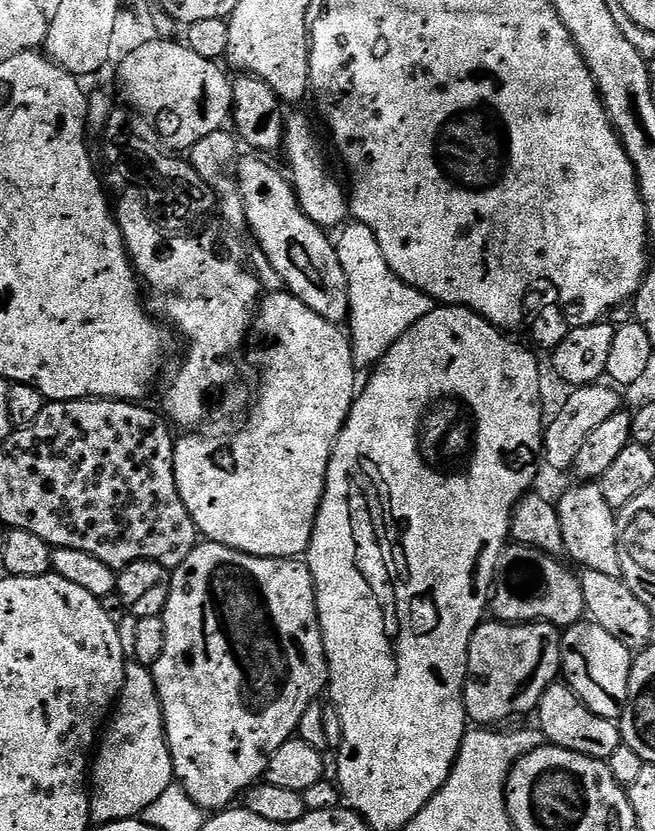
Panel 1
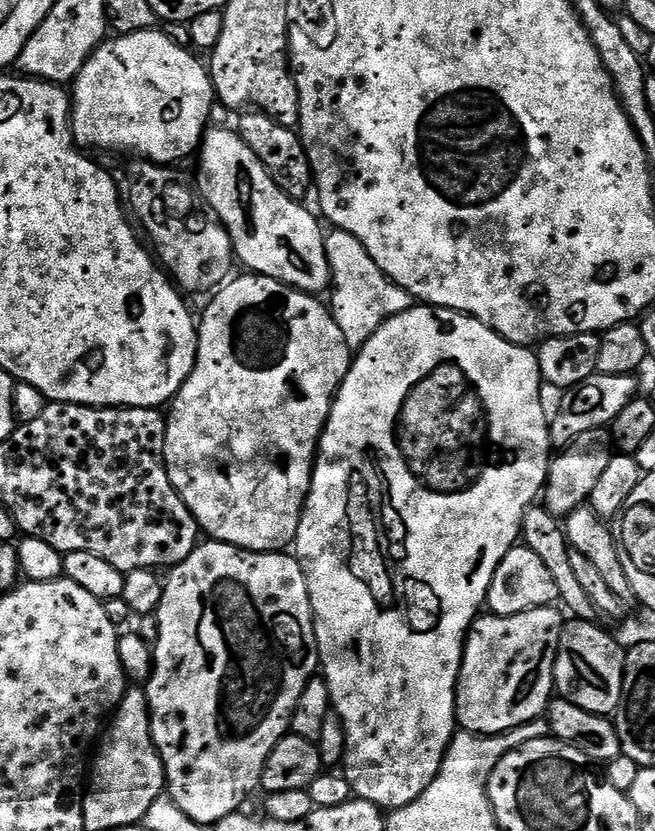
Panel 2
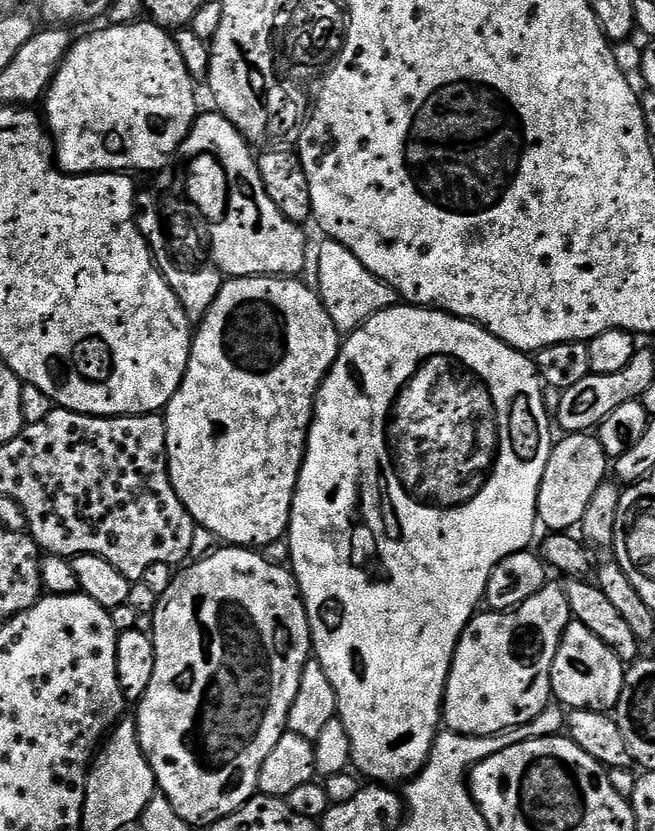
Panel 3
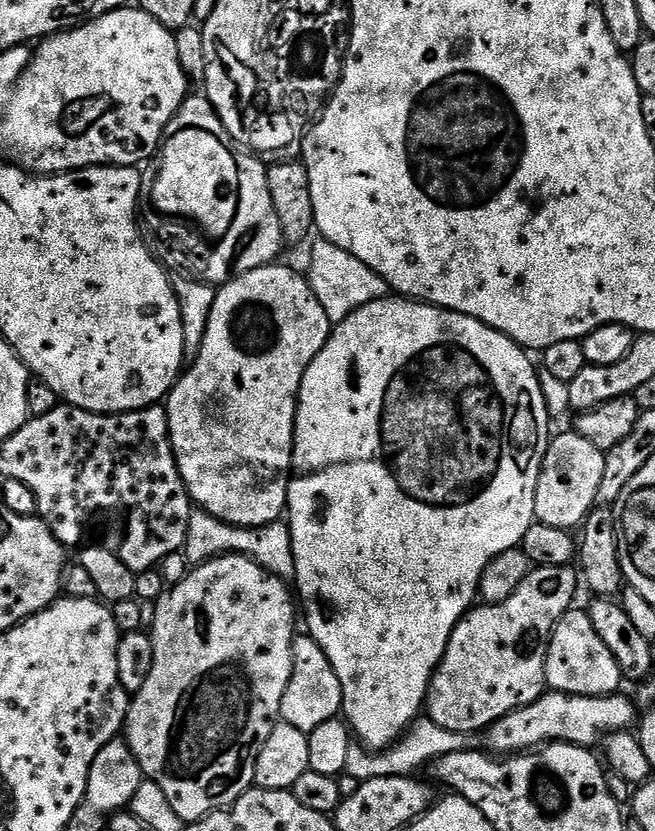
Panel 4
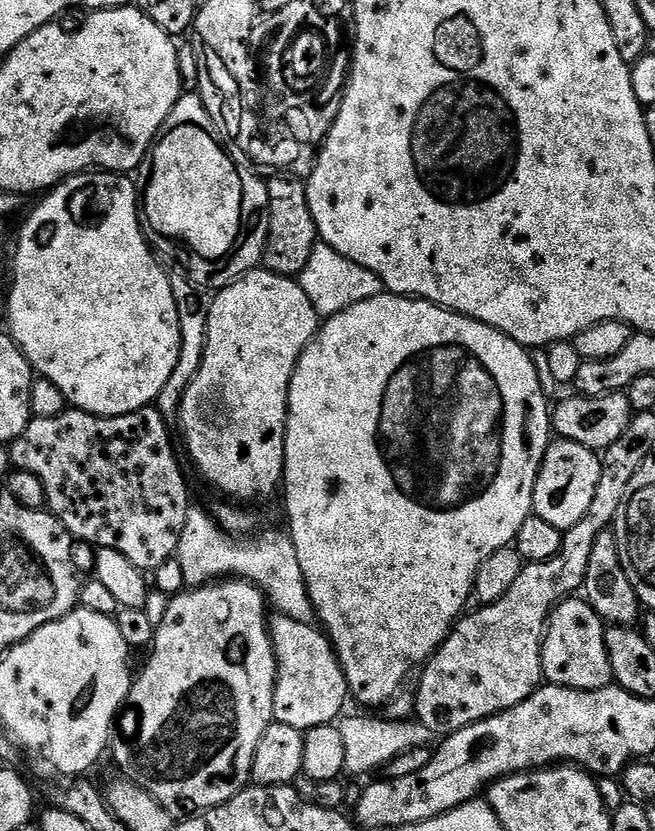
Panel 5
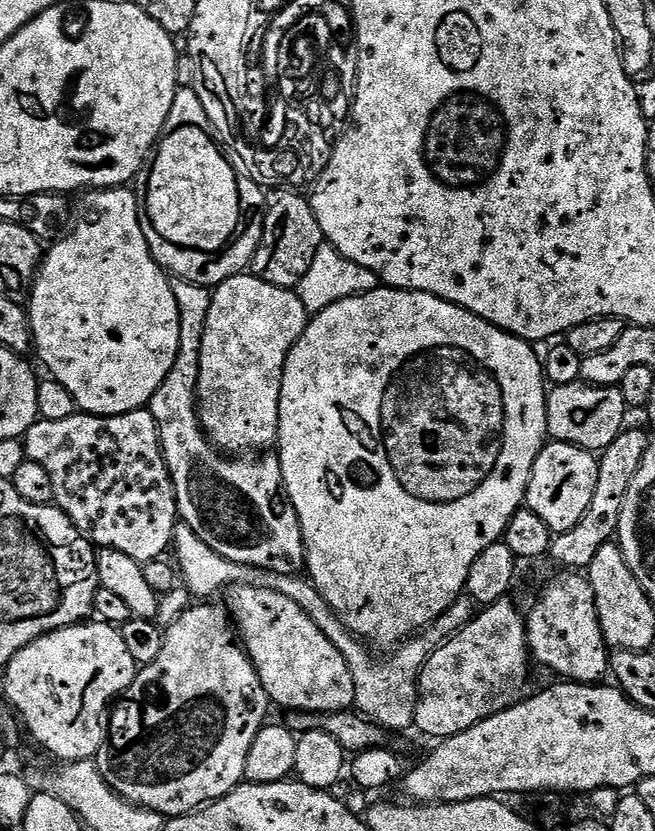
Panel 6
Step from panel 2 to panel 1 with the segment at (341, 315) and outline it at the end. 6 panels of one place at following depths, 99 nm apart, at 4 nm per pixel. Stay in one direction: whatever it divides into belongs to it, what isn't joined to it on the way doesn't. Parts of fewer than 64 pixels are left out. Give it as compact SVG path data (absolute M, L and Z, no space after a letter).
M348 222L339 229L338 235L334 243L338 262L342 262L342 270L346 270L348 283L346 332L352 342L352 361L357 369L368 370L380 363L390 346L394 346L394 342L402 338L406 330L432 312L434 301L425 292L403 284L396 277L386 258L382 258L378 238L374 238L374 232L368 226Z

